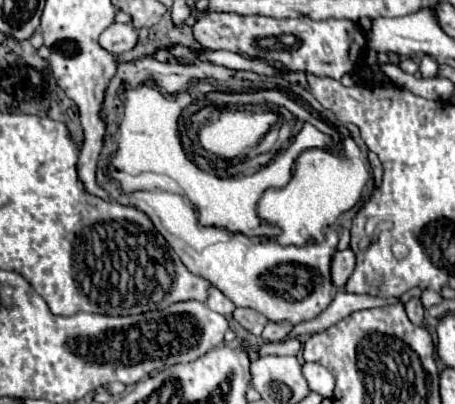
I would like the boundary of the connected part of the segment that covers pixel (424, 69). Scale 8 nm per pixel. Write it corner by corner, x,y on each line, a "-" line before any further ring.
423,57
419,63
419,71
423,77
435,77
437,69
439,69
439,65
431,57

